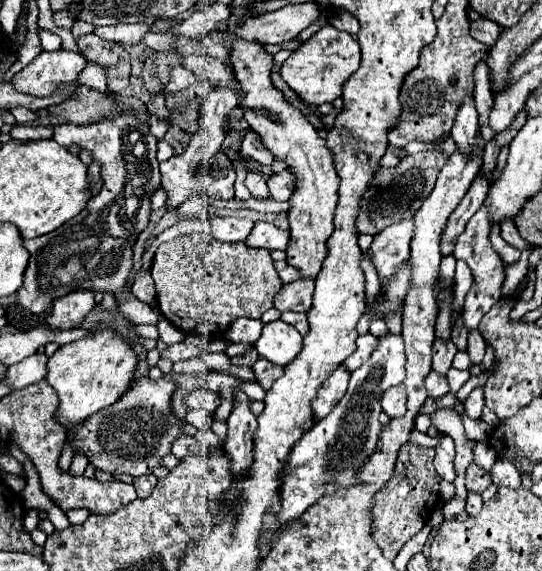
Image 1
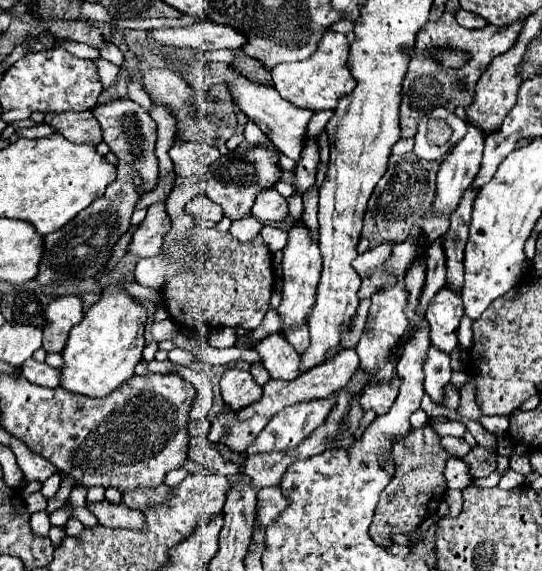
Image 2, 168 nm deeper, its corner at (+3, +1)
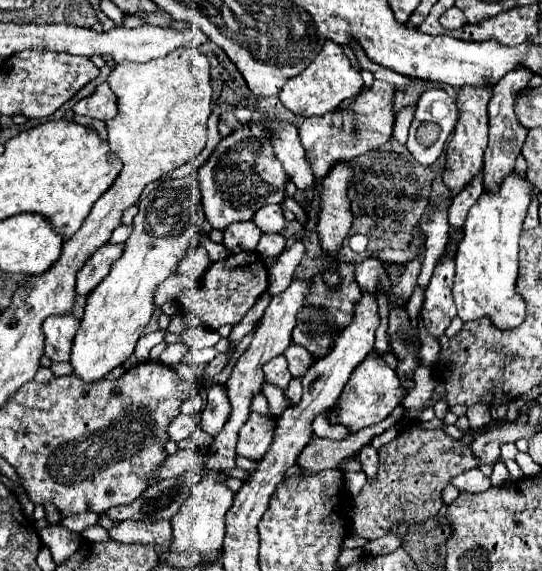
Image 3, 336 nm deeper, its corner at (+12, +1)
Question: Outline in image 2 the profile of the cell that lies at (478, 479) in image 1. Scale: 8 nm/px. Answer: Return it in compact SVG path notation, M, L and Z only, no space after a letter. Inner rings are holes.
M477 446L463 458L463 462L475 478L487 478L497 468L497 454Z

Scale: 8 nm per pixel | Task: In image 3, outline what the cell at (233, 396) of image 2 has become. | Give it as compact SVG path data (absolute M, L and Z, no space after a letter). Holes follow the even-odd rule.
M212 384L206 390L206 408L202 410L202 420L200 420L202 430L210 436L216 436L222 430L224 422L228 420L228 414L230 414L230 406L224 386Z

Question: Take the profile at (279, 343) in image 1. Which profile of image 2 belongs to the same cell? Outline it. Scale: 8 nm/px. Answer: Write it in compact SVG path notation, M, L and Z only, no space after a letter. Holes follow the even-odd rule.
M275 332L259 340L255 350L261 356L261 362L271 374L271 378L281 378L281 380L297 378L299 354L297 350L293 350L293 346L285 340L281 332Z

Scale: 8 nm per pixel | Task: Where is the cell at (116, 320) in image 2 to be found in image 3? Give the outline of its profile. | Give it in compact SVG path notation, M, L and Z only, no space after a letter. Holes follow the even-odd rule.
M192 172L190 176L162 182L140 200L138 208L140 212L136 214L132 232L124 242L122 256L112 264L110 274L86 298L84 318L74 338L70 358L74 374L84 382L102 380L112 368L132 356L142 330L154 314L156 286L176 274L178 264L198 242L204 222L198 174Z

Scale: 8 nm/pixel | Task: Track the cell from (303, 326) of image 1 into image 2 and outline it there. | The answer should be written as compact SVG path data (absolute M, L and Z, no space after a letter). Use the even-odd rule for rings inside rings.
M305 324L287 328L287 330L285 330L285 338L287 338L287 342L289 342L297 352L307 350L307 346L309 346L309 332L307 332L307 326L305 326Z

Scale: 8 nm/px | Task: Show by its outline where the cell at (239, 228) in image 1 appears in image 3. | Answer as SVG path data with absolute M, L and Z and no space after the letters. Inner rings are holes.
M238 222L224 230L224 248L232 254L238 252L256 252L262 230L254 222Z

